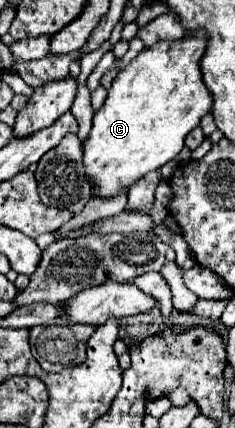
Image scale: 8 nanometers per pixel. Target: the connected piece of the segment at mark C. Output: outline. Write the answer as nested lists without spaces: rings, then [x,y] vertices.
[[[203,32],[185,36],[177,44],[155,44],[153,48],[143,48],[139,56],[115,76],[107,100],[95,112],[93,128],[83,142],[85,176],[93,188],[95,198],[107,200],[121,194],[123,190],[129,192],[131,186],[137,184],[149,170],[157,170],[161,164],[167,164],[181,152],[185,136],[199,126],[201,116],[205,116],[213,104],[211,92],[203,86],[199,70],[199,58],[203,50]]]

